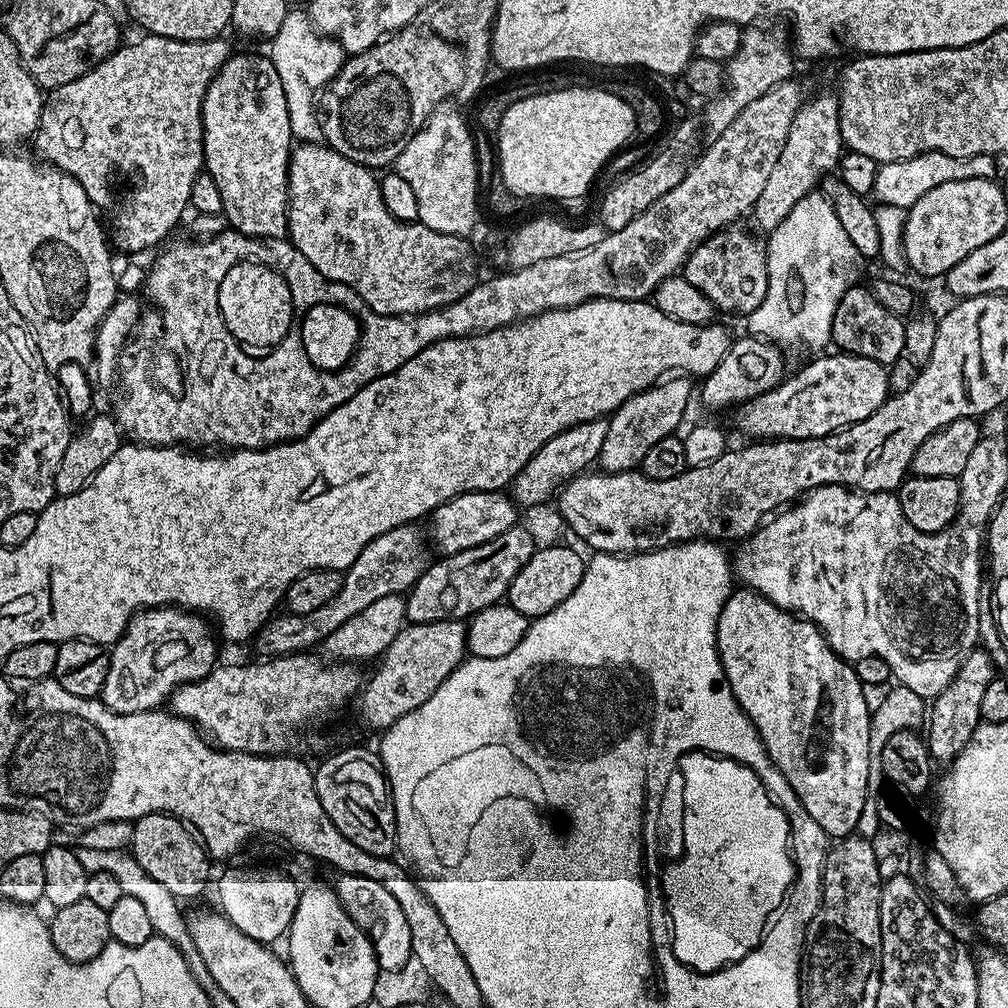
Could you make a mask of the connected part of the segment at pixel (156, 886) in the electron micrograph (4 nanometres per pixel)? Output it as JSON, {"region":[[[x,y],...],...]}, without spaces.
{"region":[[[78,846],[76,853],[78,854],[78,862],[81,863],[82,868],[88,874],[113,874],[114,878],[117,878],[118,882],[121,883],[125,896],[138,898],[138,902],[142,902],[142,906],[146,906],[146,914],[150,917],[150,926],[153,933],[169,940],[184,955],[190,970],[196,975],[196,981],[205,990],[213,987],[212,978],[207,972],[206,965],[202,962],[202,957],[198,954],[198,949],[191,940],[186,914],[183,914],[180,910],[179,906],[181,907],[181,905],[178,903],[177,896],[170,894],[170,890],[166,890],[166,886],[162,886],[162,882],[158,882],[155,878],[150,878],[150,874],[146,874],[146,870],[142,870],[142,866],[138,866],[138,862],[131,856],[129,851],[96,850],[96,848]]]}

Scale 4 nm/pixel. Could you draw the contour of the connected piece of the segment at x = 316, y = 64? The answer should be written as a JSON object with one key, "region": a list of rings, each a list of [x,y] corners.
{"region":[[[289,10],[276,36],[271,37],[270,55],[274,62],[274,70],[278,70],[278,78],[282,78],[282,90],[286,94],[286,110],[290,110],[290,130],[293,137],[300,142],[316,142],[322,136],[322,120],[318,115],[318,93],[328,87],[333,78],[344,65],[346,53],[342,45],[330,36],[321,36],[307,11]]]}

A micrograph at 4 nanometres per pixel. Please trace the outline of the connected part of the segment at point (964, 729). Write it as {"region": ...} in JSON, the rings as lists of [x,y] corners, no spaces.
{"region":[[[974,650],[958,666],[958,674],[934,697],[930,704],[930,715],[926,720],[926,739],[933,761],[937,765],[947,766],[970,742],[974,730],[980,723],[982,714],[982,698],[990,687],[990,682],[997,679],[998,669],[991,661],[990,654],[983,650]]]}

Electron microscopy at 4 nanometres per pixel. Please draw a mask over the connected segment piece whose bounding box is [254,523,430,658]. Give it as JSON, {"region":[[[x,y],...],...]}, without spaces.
{"region":[[[415,523],[403,524],[378,538],[374,538],[374,542],[366,545],[362,554],[358,554],[358,558],[354,558],[352,565],[343,573],[340,593],[334,598],[330,598],[330,602],[326,602],[326,606],[318,606],[318,610],[314,610],[308,616],[283,614],[284,616],[277,615],[275,618],[269,619],[268,623],[254,637],[254,645],[256,644],[257,650],[261,652],[261,657],[271,658],[307,653],[309,650],[315,649],[312,648],[315,644],[316,647],[323,645],[324,640],[330,638],[330,634],[334,634],[334,630],[338,630],[338,626],[342,626],[342,622],[354,618],[354,614],[362,614],[362,610],[366,610],[366,606],[370,606],[373,602],[378,602],[378,598],[386,598],[386,594],[404,594],[409,588],[413,588],[420,575],[428,569],[430,563],[429,545],[426,540],[426,545],[424,545],[424,540],[420,537],[420,532],[416,527]]]}

